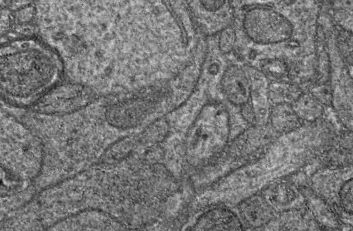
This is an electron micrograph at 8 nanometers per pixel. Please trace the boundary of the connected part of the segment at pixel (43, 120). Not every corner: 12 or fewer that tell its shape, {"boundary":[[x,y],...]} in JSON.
{"boundary":[[206,35],[173,79],[96,96],[65,114],[29,110],[41,142],[37,192],[101,162],[181,106],[204,62]]}

